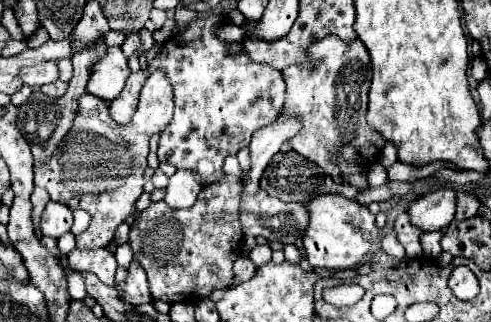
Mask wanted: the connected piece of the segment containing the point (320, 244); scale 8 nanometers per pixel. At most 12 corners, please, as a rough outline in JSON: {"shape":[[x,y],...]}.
{"shape":[[341,194],[305,204],[313,268],[347,270],[373,256],[381,232]]}

